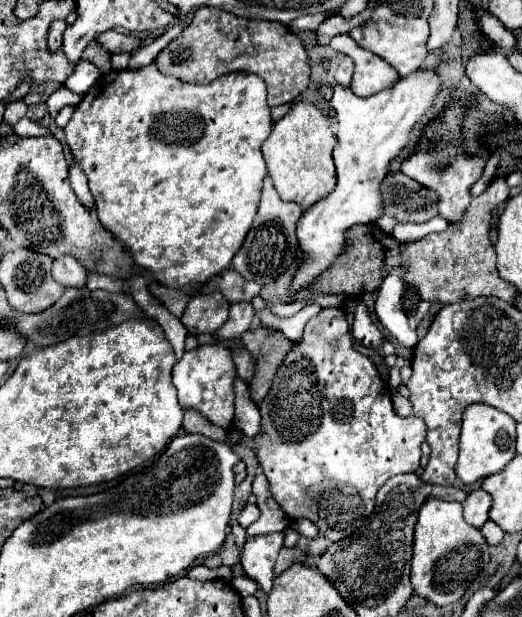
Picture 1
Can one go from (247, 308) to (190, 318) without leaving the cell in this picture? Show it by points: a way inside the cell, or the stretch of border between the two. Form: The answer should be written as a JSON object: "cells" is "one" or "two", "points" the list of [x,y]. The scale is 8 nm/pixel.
{"cells":"two","points":[[214,334],[219,329],[221,329],[221,327],[223,327],[223,325],[227,322],[230,311],[230,304]]}

